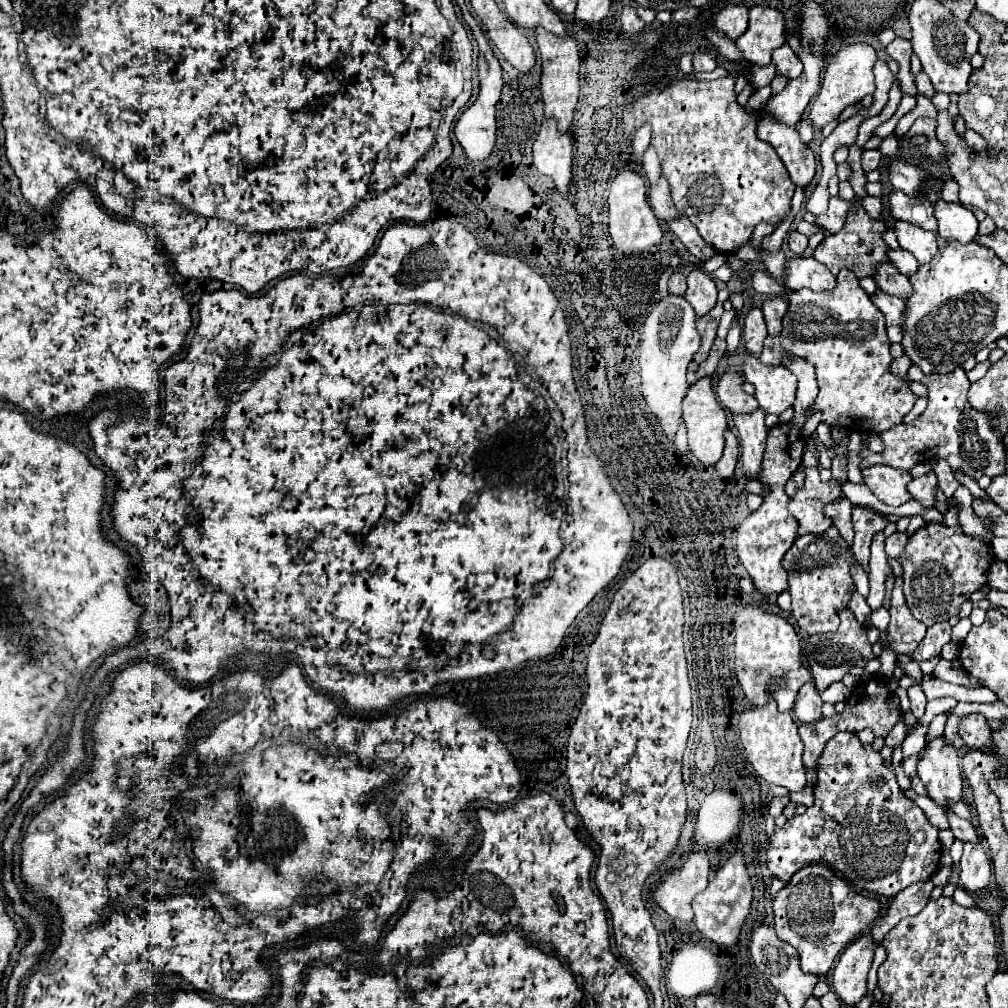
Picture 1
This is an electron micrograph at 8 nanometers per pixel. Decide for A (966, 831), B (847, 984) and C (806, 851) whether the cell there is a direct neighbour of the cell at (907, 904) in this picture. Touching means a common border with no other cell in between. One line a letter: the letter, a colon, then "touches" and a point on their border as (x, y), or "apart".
A: apart
B: touches (873, 938)
C: touches (910, 884)

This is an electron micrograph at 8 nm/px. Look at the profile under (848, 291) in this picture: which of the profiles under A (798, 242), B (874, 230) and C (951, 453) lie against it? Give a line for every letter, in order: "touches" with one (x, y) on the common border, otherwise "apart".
A: apart
B: touches (850, 270)
C: touches (891, 428)

